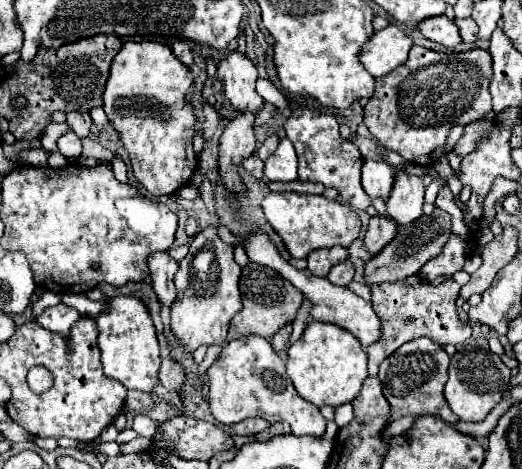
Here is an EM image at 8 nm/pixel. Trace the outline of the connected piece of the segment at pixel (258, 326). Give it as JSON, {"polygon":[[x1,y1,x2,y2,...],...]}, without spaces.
{"polygon":[[249,263,241,271,239,287,241,287,241,295,243,295,243,309,231,319,231,325,227,331,227,341,245,337,249,333,271,339,271,335,277,329,281,329,283,325,291,323,295,319,295,313,303,303,303,295,291,283,283,281,283,277,279,277,279,273,275,273,273,269,267,269,263,265]]}

